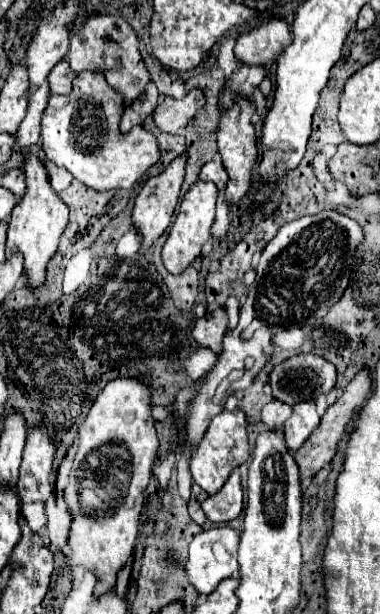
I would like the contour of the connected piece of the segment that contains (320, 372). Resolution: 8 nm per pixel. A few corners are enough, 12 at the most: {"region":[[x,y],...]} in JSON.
{"region":[[298,354],[270,372],[272,396],[312,402],[336,384],[332,362]]}

